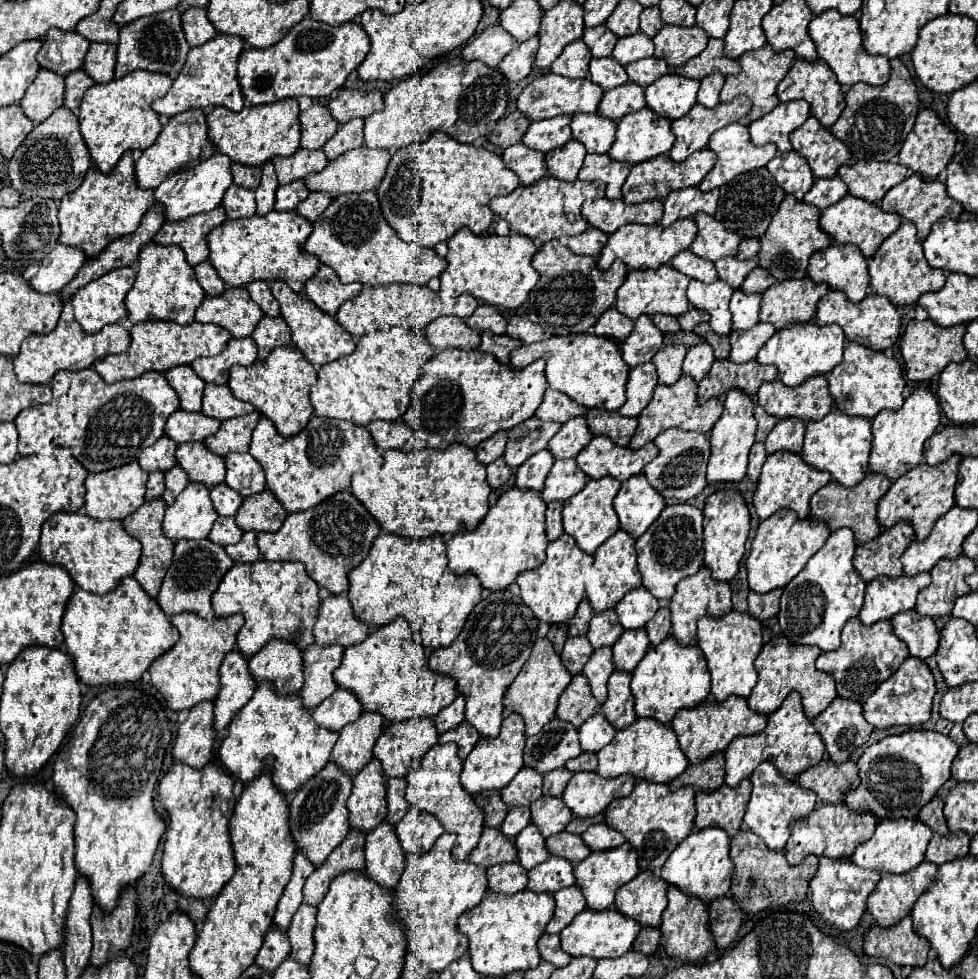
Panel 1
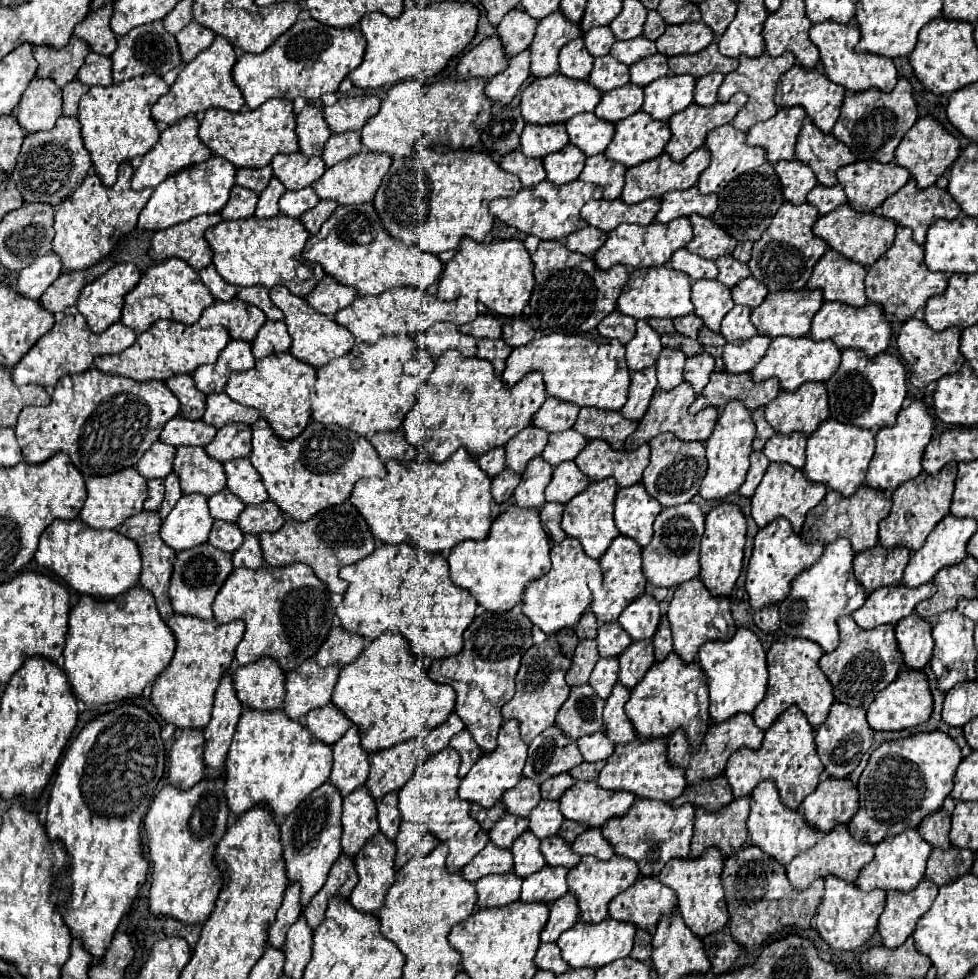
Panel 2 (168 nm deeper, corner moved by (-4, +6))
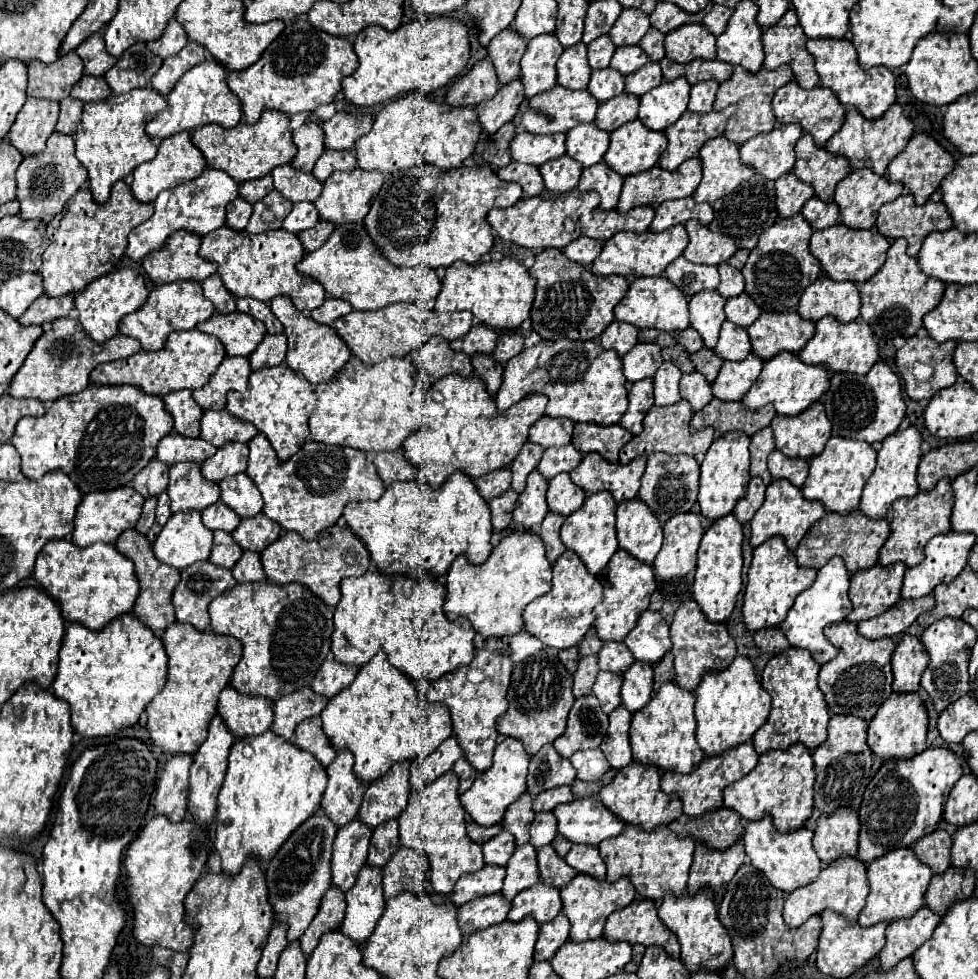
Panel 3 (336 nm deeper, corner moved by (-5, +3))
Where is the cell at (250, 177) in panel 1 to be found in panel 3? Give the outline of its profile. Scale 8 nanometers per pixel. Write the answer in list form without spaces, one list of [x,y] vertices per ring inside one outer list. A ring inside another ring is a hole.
[[[267,175],[267,177],[261,177],[261,179],[253,179],[253,181],[247,181],[247,183],[241,183],[239,185],[239,195],[255,205],[257,201],[261,201],[267,193],[273,191],[273,177]]]

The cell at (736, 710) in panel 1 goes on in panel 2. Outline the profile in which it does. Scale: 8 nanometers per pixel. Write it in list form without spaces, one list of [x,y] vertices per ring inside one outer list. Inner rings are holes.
[[[734,714],[732,718],[718,722],[718,724],[710,724],[708,732],[702,738],[702,744],[698,746],[698,750],[694,752],[692,742],[688,742],[686,732],[682,732],[682,728],[678,728],[670,738],[668,738],[668,758],[672,764],[684,768],[686,772],[686,782],[698,782],[700,778],[712,778],[724,772],[728,756],[732,752],[736,752],[742,746],[748,748],[760,748],[764,738],[764,730],[760,730],[752,718],[752,714]]]

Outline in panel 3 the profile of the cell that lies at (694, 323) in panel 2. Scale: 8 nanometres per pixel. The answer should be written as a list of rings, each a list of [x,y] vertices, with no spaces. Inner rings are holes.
[[[691,327],[685,329],[685,331],[677,331],[673,333],[673,337],[677,339],[679,345],[683,345],[687,349],[687,353],[697,353],[701,347],[703,347],[703,341],[699,339],[699,333],[693,331]]]

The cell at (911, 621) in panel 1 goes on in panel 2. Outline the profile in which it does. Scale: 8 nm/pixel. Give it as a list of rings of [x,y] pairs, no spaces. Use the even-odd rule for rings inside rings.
[[[916,614],[906,616],[896,624],[896,640],[904,654],[904,664],[914,670],[922,670],[934,652],[932,624]]]

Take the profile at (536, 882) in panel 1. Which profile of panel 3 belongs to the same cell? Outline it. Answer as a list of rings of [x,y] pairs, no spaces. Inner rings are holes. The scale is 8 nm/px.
[[[535,883],[535,887],[529,887],[527,891],[521,891],[513,903],[511,911],[507,915],[507,921],[523,921],[525,917],[533,915],[533,919],[543,925],[551,919],[555,919],[561,911],[561,899],[559,899],[559,889],[555,887],[545,887],[545,883]]]

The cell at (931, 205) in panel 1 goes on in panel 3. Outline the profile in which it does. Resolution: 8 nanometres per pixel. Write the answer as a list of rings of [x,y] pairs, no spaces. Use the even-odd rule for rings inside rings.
[[[901,195],[897,197],[895,201],[883,205],[879,209],[879,215],[877,215],[877,231],[887,237],[887,239],[907,239],[907,255],[915,257],[923,239],[933,233],[933,231],[947,231],[953,227],[953,221],[951,221],[951,215],[947,213],[947,207],[939,201],[939,203],[933,203],[933,201],[927,201],[925,205],[917,207],[913,203],[913,197],[911,195]]]

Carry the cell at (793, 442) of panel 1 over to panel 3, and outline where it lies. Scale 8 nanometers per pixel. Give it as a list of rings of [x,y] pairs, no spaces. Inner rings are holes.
[[[773,451],[769,459],[769,471],[773,479],[787,479],[795,487],[803,487],[807,479],[807,467],[809,463],[803,459],[787,459],[781,451]]]

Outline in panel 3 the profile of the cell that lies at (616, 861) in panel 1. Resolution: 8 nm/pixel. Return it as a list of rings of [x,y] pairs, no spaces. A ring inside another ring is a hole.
[[[577,875],[575,879],[571,879],[571,883],[561,887],[559,893],[561,893],[561,903],[563,903],[561,913],[571,923],[569,941],[577,941],[577,943],[589,941],[589,939],[599,939],[607,917],[613,911],[627,907],[635,899],[635,889],[631,887],[629,879],[619,879],[619,883],[607,883],[607,881],[591,879],[589,875]]]

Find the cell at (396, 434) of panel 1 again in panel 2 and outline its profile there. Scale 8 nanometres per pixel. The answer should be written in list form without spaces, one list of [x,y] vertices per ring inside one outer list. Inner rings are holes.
[[[394,430],[394,432],[376,432],[370,438],[372,446],[378,450],[382,460],[414,460],[416,458],[416,448],[406,440],[406,434],[402,430]]]

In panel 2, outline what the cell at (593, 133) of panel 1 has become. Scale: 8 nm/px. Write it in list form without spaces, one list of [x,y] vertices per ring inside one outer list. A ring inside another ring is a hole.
[[[582,112],[566,122],[570,142],[576,144],[586,156],[602,154],[614,138],[614,124],[600,120],[592,112]]]

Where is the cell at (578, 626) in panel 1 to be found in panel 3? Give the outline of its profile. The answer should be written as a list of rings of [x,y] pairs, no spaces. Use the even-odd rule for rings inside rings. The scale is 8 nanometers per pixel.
[[[591,627],[591,631],[587,631],[583,643],[579,645],[579,655],[587,657],[587,655],[597,655],[599,649],[603,647],[603,641],[597,637],[597,631]]]

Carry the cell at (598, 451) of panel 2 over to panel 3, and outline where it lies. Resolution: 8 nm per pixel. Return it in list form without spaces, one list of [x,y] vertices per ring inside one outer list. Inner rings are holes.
[[[587,453],[579,467],[575,467],[569,475],[571,481],[581,487],[585,493],[609,491],[615,501],[633,499],[639,491],[639,479],[645,471],[645,459],[635,459],[627,465],[607,463],[595,453]]]

